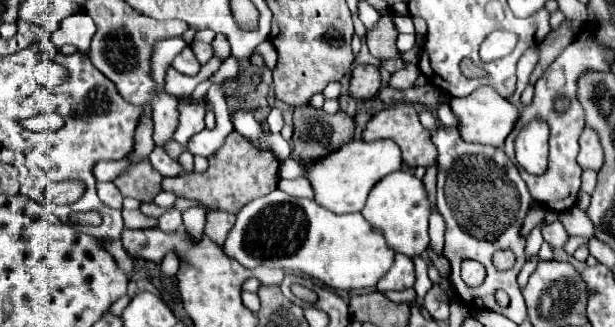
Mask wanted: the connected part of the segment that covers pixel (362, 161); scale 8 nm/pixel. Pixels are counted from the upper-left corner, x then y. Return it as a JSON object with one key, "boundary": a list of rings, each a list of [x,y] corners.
{"boundary":[[[352,140],[344,144],[338,152],[318,160],[316,164],[304,164],[288,158],[280,164],[278,176],[280,178],[306,176],[312,182],[312,188],[316,192],[316,202],[320,206],[328,208],[334,214],[350,214],[350,212],[360,212],[364,208],[366,196],[378,180],[400,168],[402,168],[402,152],[398,144],[394,144],[394,140],[376,140],[376,142]]]}

